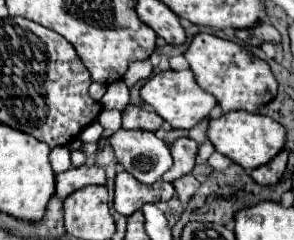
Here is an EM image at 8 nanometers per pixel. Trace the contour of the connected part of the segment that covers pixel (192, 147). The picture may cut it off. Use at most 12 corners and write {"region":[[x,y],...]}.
{"region":[[178,138],[170,146],[174,166],[162,176],[166,182],[192,172],[198,144]]}

